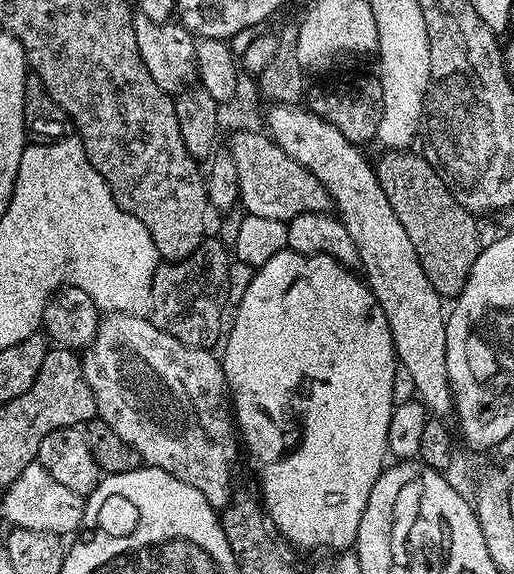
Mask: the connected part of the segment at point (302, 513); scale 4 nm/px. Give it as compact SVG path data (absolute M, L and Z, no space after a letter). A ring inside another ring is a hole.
M286 249L276 253L252 273L253 280L246 285L241 300L236 300L234 327L227 337L226 356L221 360L221 368L225 370L225 385L231 396L235 427L243 440L244 450L245 447L249 450L249 459L257 470L257 479L261 482L259 499L278 536L290 548L326 547L327 550L333 551L332 553L341 553L356 544L359 521L363 517L363 509L367 509L367 497L371 497L375 481L387 466L389 455L387 429L391 425L391 413L395 406L393 401L395 352L387 313L383 313L379 301L364 278L356 270L344 267L338 259L333 259L330 255L301 255L298 251Z

